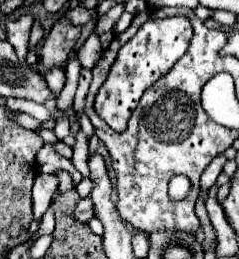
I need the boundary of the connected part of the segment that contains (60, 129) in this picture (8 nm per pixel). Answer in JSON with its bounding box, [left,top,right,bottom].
[53,111,70,140]

